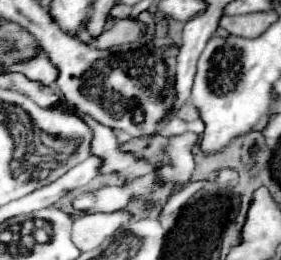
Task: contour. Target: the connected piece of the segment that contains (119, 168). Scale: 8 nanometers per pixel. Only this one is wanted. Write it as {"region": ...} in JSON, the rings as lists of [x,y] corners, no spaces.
{"region":[[[71,107],[69,111],[77,113],[89,125],[89,129],[93,133],[91,155],[101,159],[99,175],[117,175],[121,183],[131,183],[131,181],[135,181],[151,171],[157,171],[165,165],[161,161],[153,161],[153,159],[141,157],[137,153],[125,151],[111,127],[97,123],[91,115],[85,115],[85,113],[77,111],[75,107]]]}

